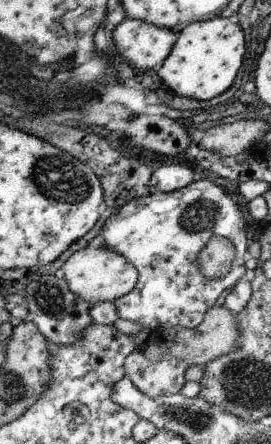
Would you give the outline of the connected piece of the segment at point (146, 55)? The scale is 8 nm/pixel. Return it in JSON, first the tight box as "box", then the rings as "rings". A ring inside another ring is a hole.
{"box":[113,20,177,72],"rings":[[[123,20],[113,28],[113,46],[117,54],[139,72],[157,70],[173,50],[177,34],[167,28],[151,26],[137,20]]]}

